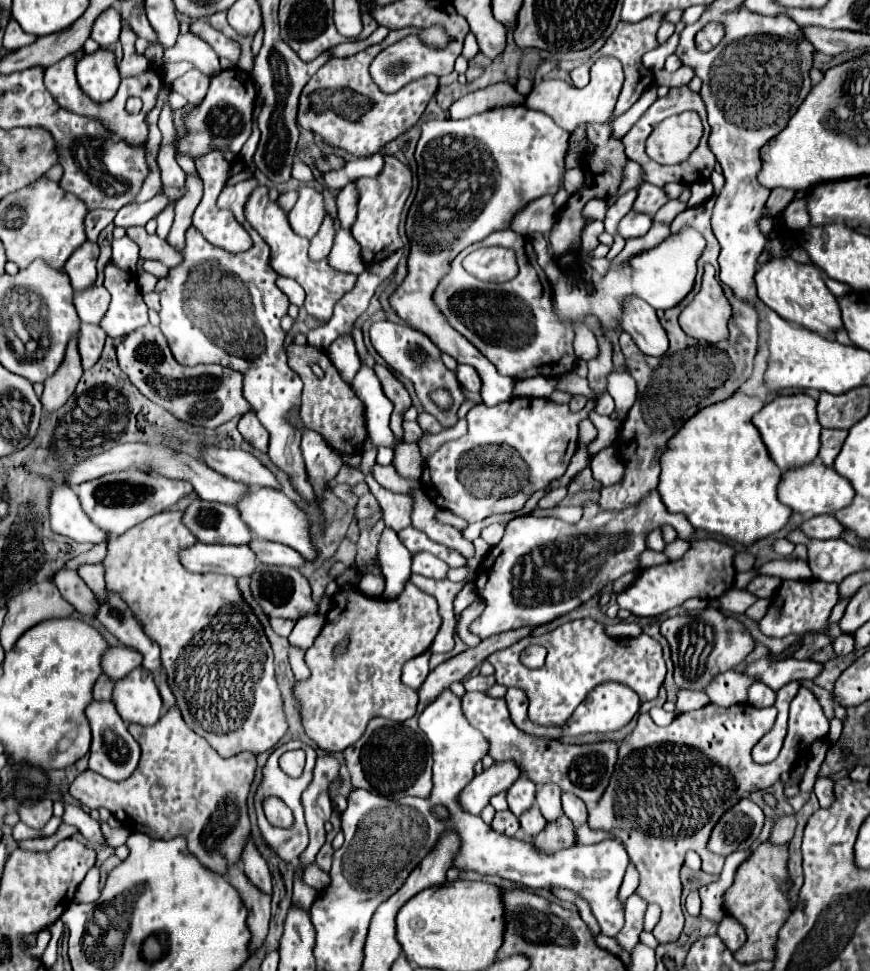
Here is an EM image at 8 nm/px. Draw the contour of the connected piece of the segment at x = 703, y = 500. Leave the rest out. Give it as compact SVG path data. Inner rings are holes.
M735 393L729 401L711 405L709 409L697 413L697 417L691 417L685 423L685 429L669 441L669 449L661 459L661 479L657 485L669 513L683 513L695 529L719 533L741 545L753 545L759 539L779 533L787 525L793 511L777 499L781 471L773 465L757 427L751 423L751 417L761 411L763 405L765 403L759 397Z

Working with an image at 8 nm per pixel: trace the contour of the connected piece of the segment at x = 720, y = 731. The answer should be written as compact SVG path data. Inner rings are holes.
M801 687L791 701L788 733L781 755L767 765L757 765L751 759L751 749L763 737L765 729L769 729L771 715L773 707L757 709L749 703L717 707L709 703L703 709L681 713L667 727L657 727L643 713L639 715L635 731L619 747L619 761L611 783L601 801L589 811L587 823L591 829L611 833L627 849L631 863L639 871L639 887L635 893L647 903L661 907L661 919L653 929L659 943L675 941L683 929L679 869L685 853L699 853L703 871L719 875L723 857L711 853L707 843L723 813L749 793L771 787L781 773L789 773L809 755L815 741L825 739L829 733L829 719L815 693Z

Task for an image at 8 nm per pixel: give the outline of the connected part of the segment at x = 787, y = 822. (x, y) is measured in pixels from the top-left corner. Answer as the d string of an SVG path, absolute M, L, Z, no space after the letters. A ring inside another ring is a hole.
M794 815L778 819L769 836L769 843L771 845L787 845L795 835L795 827L797 827L797 819Z

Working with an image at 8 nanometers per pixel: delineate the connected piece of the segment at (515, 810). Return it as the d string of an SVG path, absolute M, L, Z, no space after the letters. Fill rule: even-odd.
M519 777L507 791L507 803L509 803L509 811L513 815L521 815L525 813L527 809L533 807L535 803L535 793L537 793L537 787L533 785L533 781L525 779L525 777Z

